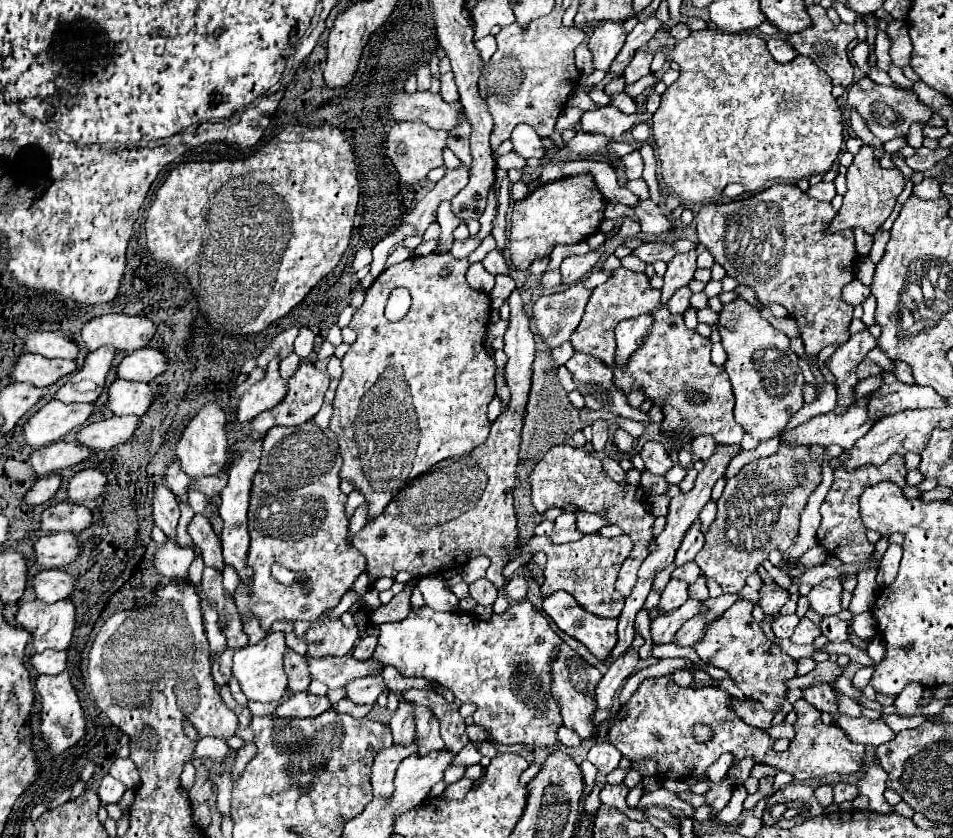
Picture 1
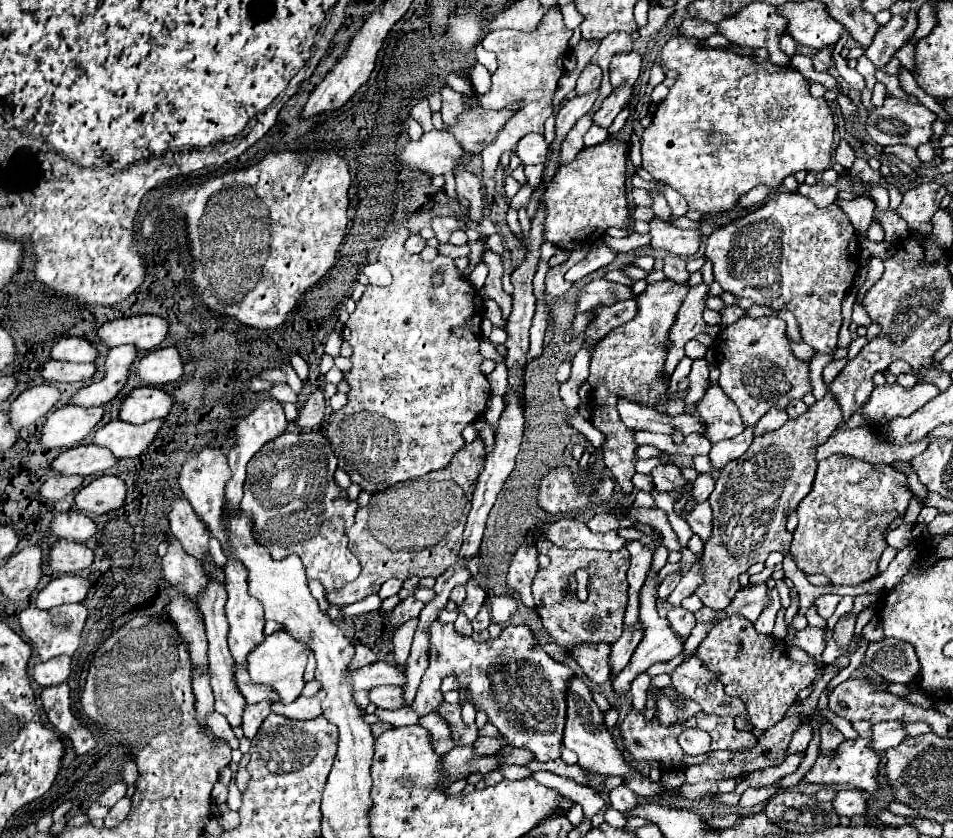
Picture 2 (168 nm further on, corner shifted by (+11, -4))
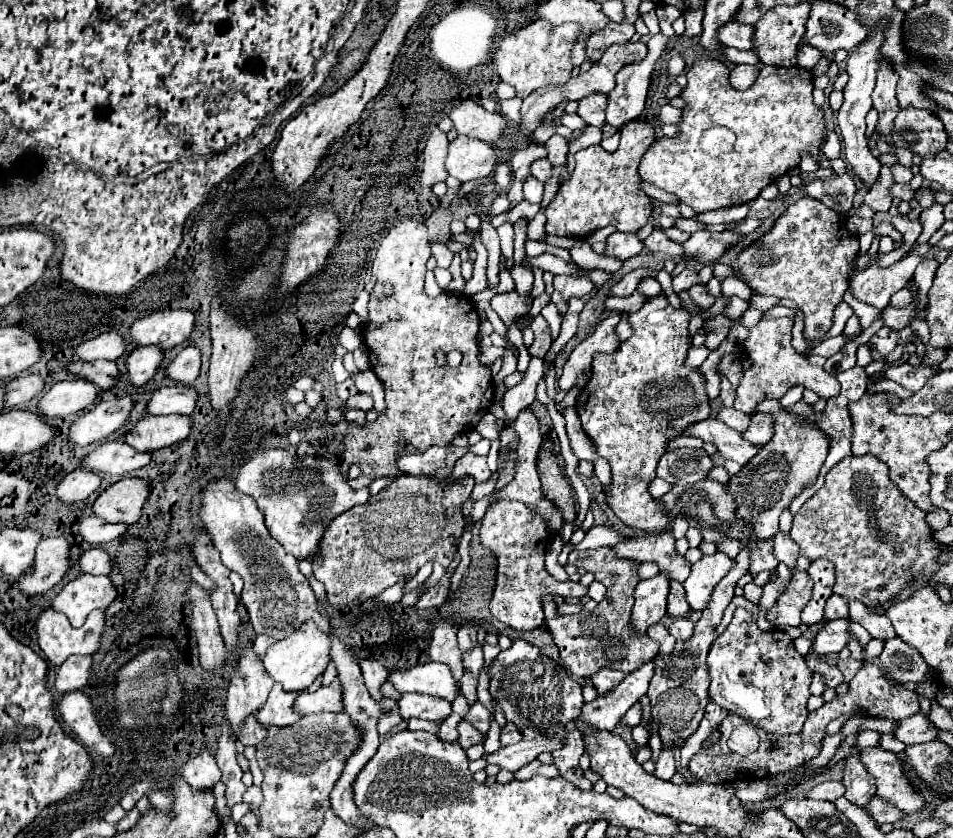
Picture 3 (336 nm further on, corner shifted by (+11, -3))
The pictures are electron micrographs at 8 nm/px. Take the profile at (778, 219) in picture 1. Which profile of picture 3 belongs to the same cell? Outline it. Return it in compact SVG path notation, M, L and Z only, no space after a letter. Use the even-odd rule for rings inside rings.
M801 197L795 203L791 203L779 219L775 219L773 227L761 239L757 239L755 243L751 243L749 247L737 253L733 271L737 277L741 277L743 283L747 283L753 289L753 293L795 301L797 307L805 315L805 329L803 329L805 343L809 347L815 347L821 343L825 333L831 329L833 309L843 299L843 293L849 287L849 273L859 255L859 241L851 237L853 235L847 229L841 213L827 209L827 205L823 205L821 201L815 201L813 197Z

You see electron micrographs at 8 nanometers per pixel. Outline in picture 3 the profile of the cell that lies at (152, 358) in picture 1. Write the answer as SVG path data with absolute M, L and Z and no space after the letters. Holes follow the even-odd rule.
M187 345L165 367L165 377L171 379L173 383L189 385L199 377L199 367L201 367L201 351L193 345Z

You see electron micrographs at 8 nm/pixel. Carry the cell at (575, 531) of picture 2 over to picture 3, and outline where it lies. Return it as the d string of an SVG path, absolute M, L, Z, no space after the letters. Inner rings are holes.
M669 529L663 533L643 533L635 537L625 537L611 547L615 555L635 559L635 561L653 561L659 565L661 573L667 573L675 581L685 581L691 565L675 553L675 537Z

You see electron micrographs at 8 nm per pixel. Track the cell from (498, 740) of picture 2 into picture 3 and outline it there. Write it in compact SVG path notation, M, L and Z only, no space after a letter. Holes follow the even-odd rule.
M505 723L505 727L501 729L501 737L499 737L501 747L503 747L503 745L511 745L511 743L519 743L521 739L523 739L523 737L521 737L519 729L517 729L515 725L511 725L511 723Z

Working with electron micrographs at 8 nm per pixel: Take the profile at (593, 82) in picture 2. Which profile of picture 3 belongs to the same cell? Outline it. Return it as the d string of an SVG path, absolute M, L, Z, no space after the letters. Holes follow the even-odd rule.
M593 93L591 97L579 99L577 115L587 123L595 127L605 125L605 107L607 107L607 95L605 93Z

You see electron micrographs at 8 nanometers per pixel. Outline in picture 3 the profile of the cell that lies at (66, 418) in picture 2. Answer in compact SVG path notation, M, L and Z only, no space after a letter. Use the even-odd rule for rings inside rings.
M129 395L113 399L113 401L101 401L93 409L83 411L71 425L69 425L69 441L75 445L89 445L105 439L107 435L113 435L125 419L129 417L133 399Z

